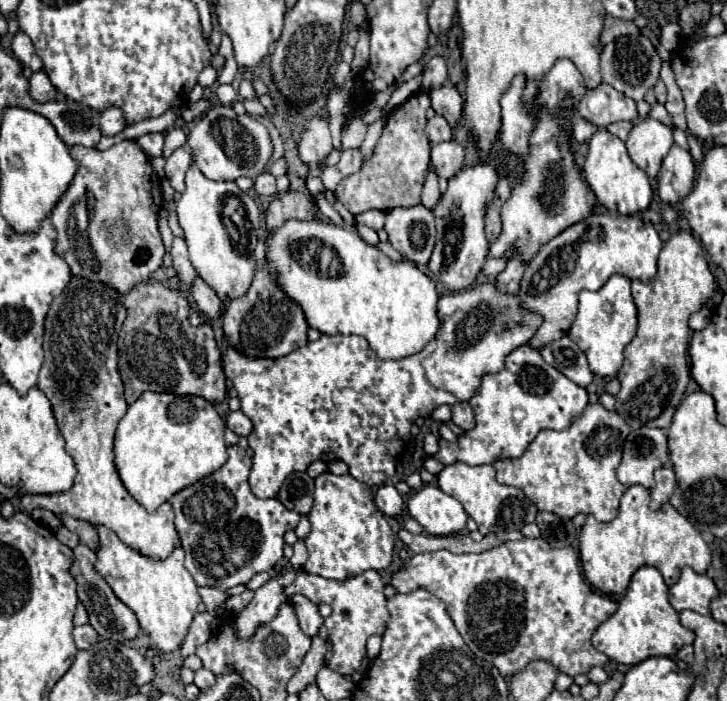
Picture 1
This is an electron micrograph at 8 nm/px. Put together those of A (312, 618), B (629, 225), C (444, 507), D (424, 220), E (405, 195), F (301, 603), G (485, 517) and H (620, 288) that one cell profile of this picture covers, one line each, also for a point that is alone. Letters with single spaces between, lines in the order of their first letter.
A F
B
C
D
E
G
H

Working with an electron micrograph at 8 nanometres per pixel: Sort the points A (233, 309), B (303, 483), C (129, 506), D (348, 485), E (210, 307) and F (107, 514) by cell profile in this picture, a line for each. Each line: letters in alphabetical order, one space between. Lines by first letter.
A
B
C F
D
E

